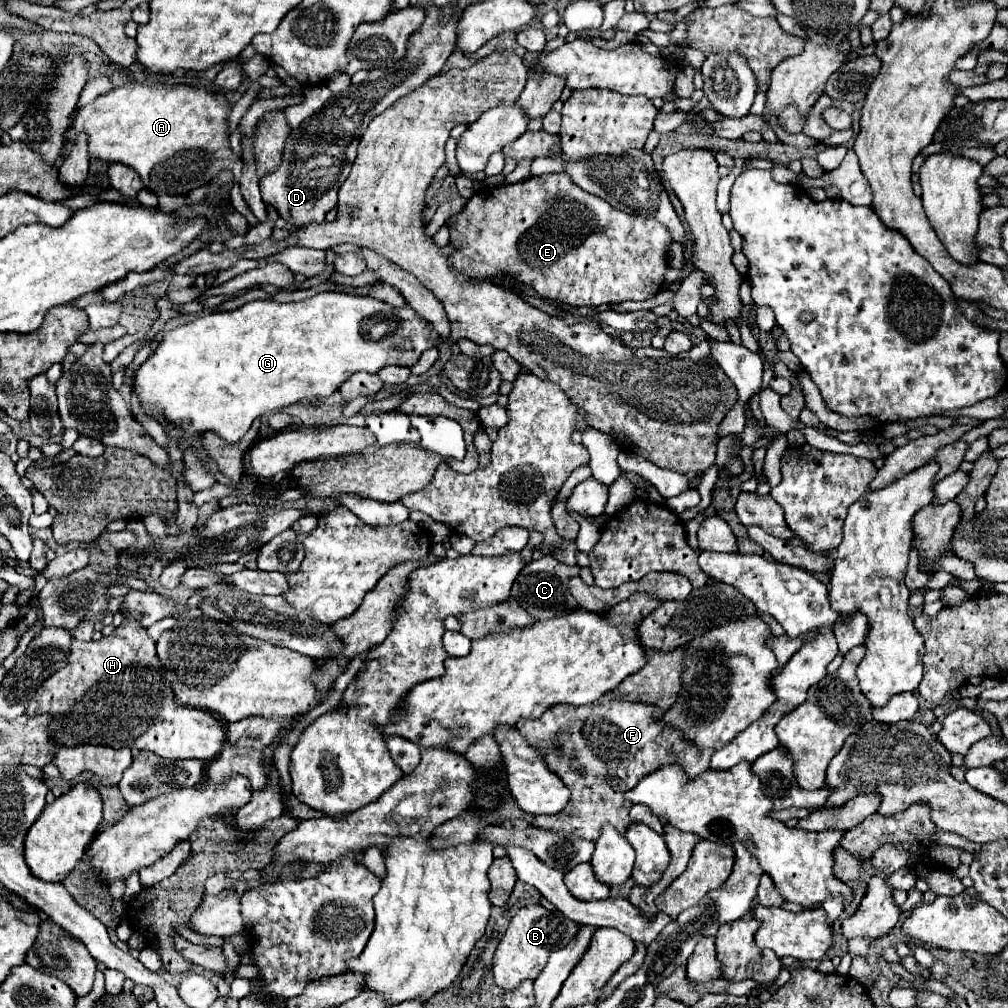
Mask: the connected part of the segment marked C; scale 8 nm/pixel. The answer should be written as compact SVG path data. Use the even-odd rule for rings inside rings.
M541 557L541 559L537 559L537 561L533 561L521 569L519 577L513 583L511 597L517 599L517 603L539 621L561 617L561 615L575 611L579 607L577 601L573 599L573 595L569 593L569 587L567 587L569 579L577 577L577 575L579 575L579 567L561 565L553 557Z

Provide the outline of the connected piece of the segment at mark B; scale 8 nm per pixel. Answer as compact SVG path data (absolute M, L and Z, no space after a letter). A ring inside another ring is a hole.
M527 905L515 913L511 919L505 937L501 939L495 959L493 959L493 973L495 983L501 989L513 989L523 979L535 981L537 975L543 971L551 951L565 947L577 933L577 923L569 919L561 919L561 913L549 913L543 905Z

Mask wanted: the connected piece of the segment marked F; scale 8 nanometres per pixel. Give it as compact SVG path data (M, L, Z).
M609 701L605 705L581 705L581 707L557 705L557 707L551 707L549 711L545 711L543 717L539 717L539 719L521 719L517 723L519 733L531 743L531 747L535 747L537 751L541 751L545 755L549 769L555 771L563 779L567 789L571 791L569 805L563 811L559 811L557 815L553 815L549 819L537 817L533 821L533 827L539 827L545 831L575 833L577 837L595 843L601 835L599 831L601 831L603 823L611 823L619 833L625 833L627 827L633 823L629 819L631 803L625 799L625 793L629 789L633 789L645 775L649 775L669 763L681 765L683 771L687 773L687 777L697 777L699 773L707 771L713 749L705 749L705 751L697 749L695 745L683 741L681 733L675 729L667 729L667 733L663 733L661 717L663 717L663 711L659 711L653 705L629 703L629 701Z

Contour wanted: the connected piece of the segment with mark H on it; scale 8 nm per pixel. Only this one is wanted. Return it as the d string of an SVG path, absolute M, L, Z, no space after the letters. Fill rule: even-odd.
M125 613L123 625L115 629L113 637L89 643L73 639L67 665L35 691L25 713L29 717L49 715L49 737L65 747L113 743L137 747L171 761L215 759L225 743L221 721L209 711L179 707L163 679L163 667L151 663L159 663L155 643L145 627Z

